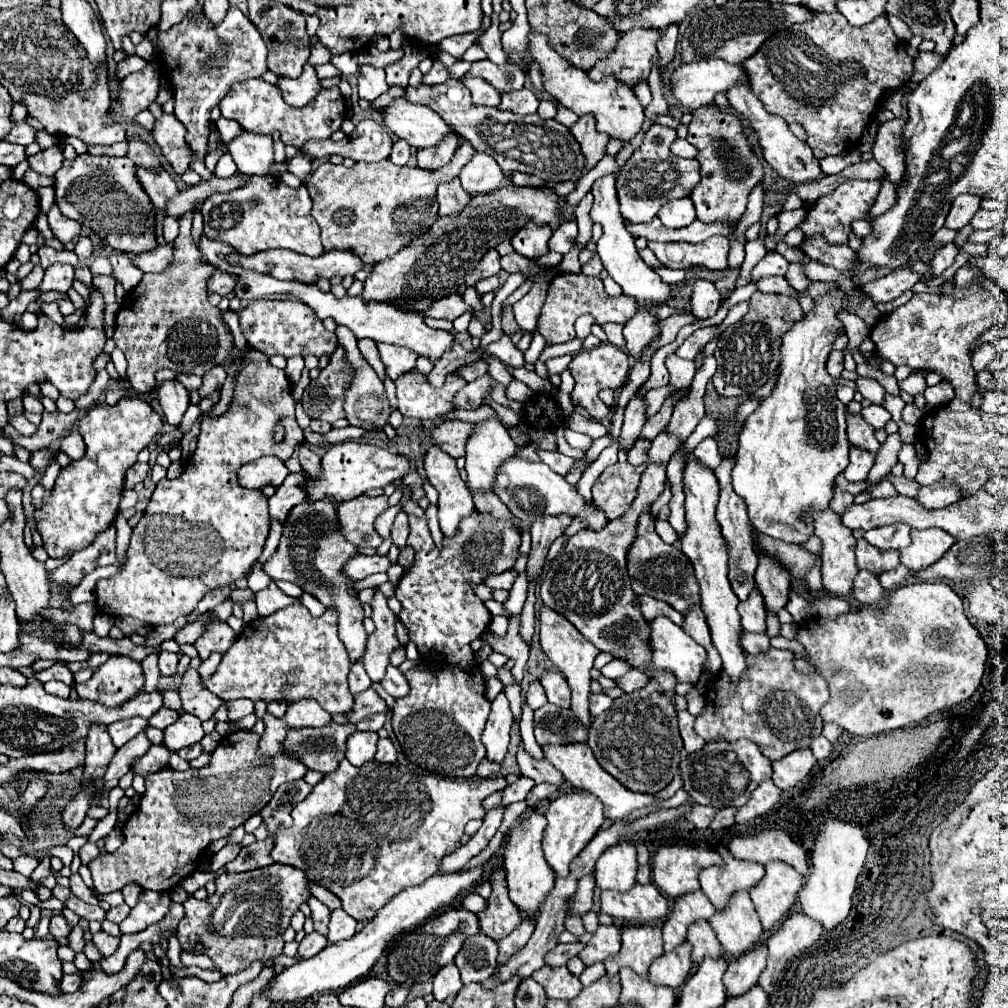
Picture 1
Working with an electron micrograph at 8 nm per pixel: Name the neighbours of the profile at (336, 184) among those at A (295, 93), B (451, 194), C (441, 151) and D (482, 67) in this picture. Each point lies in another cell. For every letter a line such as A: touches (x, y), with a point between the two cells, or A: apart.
A: apart
B: touches (436, 191)
C: touches (445, 164)
D: apart

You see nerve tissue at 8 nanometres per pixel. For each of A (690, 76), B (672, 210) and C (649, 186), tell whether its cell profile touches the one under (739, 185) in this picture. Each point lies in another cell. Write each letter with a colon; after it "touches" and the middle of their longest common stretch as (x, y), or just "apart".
A: touches (702, 106)
B: touches (693, 207)
C: touches (699, 175)

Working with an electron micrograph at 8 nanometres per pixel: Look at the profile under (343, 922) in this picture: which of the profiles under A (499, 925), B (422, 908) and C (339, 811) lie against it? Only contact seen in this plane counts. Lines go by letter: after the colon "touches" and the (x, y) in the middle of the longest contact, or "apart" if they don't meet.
A: apart
B: touches (343, 939)
C: touches (349, 914)

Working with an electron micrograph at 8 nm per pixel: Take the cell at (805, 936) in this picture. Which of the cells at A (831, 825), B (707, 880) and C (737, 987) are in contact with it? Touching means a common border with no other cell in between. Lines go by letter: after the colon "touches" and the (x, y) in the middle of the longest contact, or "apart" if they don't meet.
A: touches (814, 918)
B: apart
C: touches (765, 961)

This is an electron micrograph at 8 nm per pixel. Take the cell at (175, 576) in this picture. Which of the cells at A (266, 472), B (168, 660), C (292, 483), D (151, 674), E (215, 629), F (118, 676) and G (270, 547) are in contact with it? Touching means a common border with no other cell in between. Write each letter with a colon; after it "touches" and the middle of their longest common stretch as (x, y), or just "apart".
A: touches (252, 461)
B: apart
C: touches (267, 509)
D: apart
E: apart
F: apart
G: touches (263, 546)

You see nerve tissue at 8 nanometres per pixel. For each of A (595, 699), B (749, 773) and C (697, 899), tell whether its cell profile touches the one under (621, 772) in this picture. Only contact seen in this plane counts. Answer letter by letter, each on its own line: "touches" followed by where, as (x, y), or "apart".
A: touches (604, 711)
B: touches (678, 763)
C: apart

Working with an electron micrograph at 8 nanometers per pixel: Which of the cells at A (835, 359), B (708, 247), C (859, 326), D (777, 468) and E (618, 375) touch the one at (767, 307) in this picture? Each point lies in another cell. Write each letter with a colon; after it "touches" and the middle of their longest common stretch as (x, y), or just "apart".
A: apart
B: apart
C: apart
D: touches (781, 342)
E: apart

